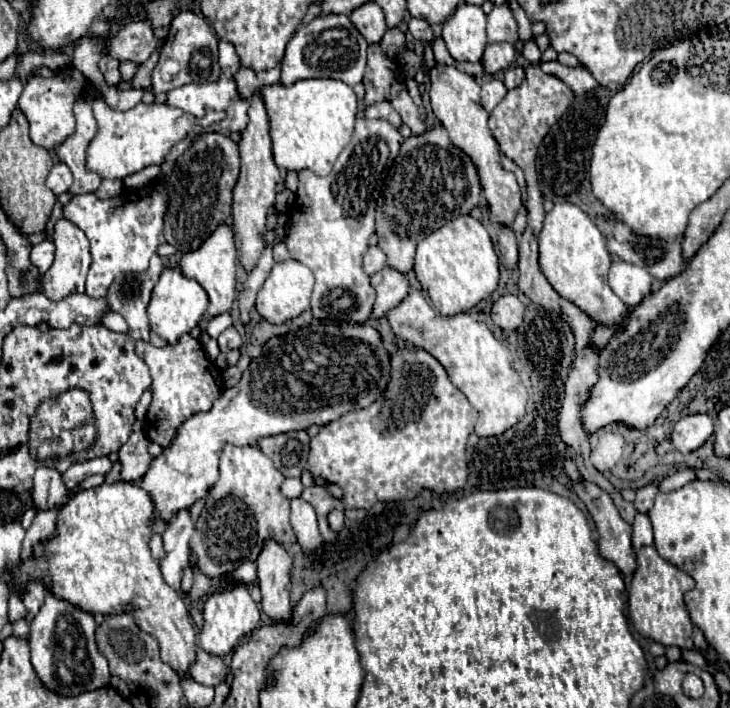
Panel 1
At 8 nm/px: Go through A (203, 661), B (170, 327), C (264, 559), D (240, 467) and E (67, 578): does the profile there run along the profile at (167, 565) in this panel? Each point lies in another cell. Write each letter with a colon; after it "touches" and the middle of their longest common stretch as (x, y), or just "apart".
A: apart
B: apart
C: apart
D: touches (190, 538)
E: touches (164, 579)

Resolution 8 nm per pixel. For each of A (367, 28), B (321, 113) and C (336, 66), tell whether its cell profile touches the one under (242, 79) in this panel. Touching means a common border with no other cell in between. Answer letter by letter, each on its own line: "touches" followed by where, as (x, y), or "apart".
A: apart
B: touches (266, 85)
C: touches (280, 72)

